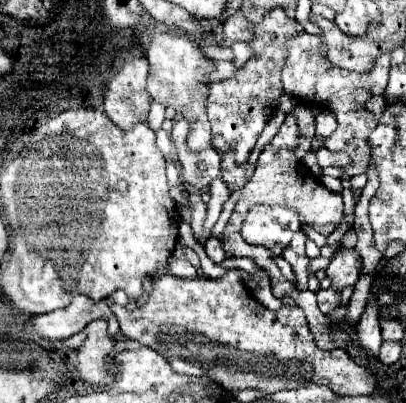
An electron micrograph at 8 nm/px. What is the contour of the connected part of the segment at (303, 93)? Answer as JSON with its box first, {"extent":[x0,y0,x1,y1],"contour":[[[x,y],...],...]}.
{"extent":[282,33,390,175],"contour":[[[304,33],[300,37],[290,39],[286,43],[286,51],[288,51],[288,59],[282,69],[284,91],[310,107],[318,107],[320,111],[332,111],[336,115],[338,129],[326,139],[324,145],[330,151],[346,151],[350,155],[352,167],[344,169],[348,175],[364,173],[370,163],[370,147],[366,139],[386,109],[382,89],[388,83],[390,53],[384,53],[382,57],[378,57],[374,69],[368,75],[364,75],[364,73],[342,69],[342,67],[334,67],[322,55],[322,41],[316,35]]]}

